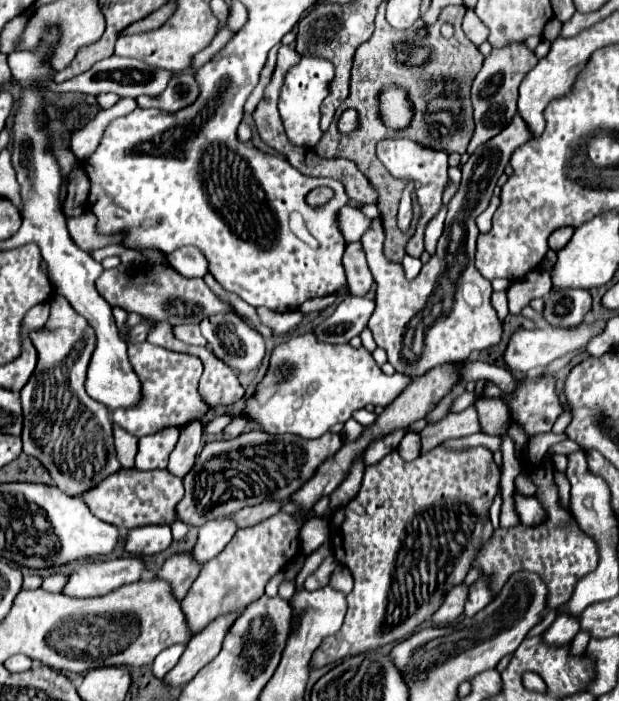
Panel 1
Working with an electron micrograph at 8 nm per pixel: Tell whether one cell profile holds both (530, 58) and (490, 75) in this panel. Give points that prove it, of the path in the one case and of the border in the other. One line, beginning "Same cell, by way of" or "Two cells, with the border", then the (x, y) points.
Same cell, by way of (490, 71)

